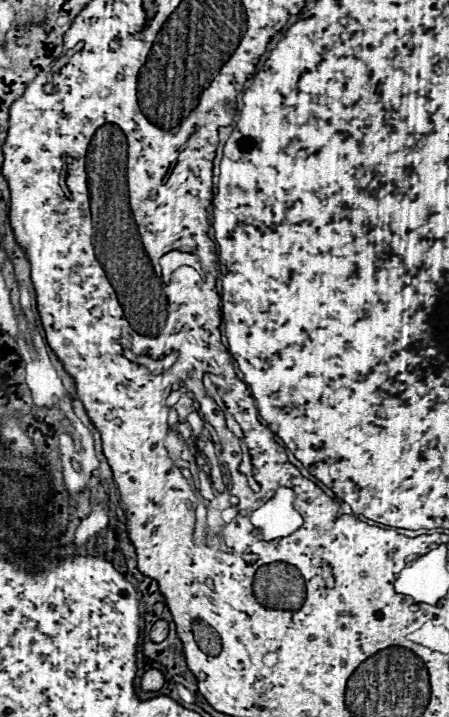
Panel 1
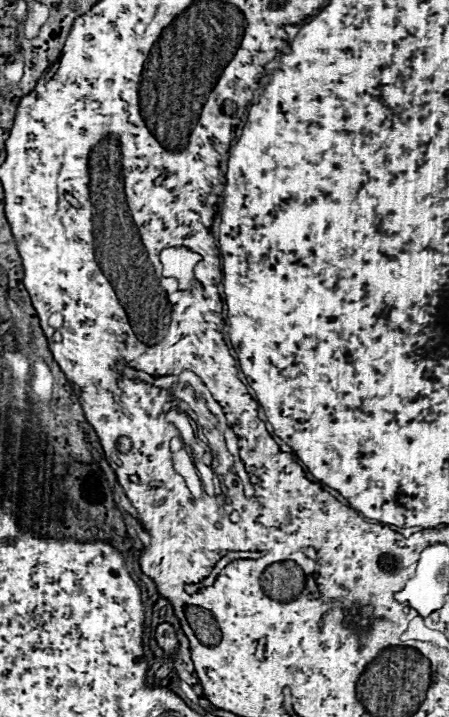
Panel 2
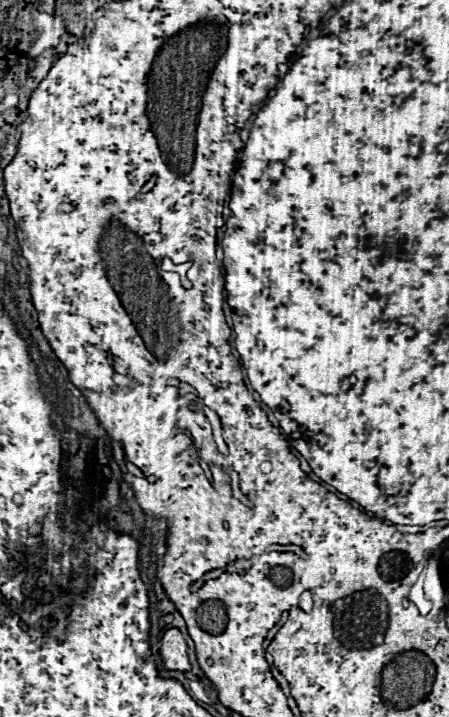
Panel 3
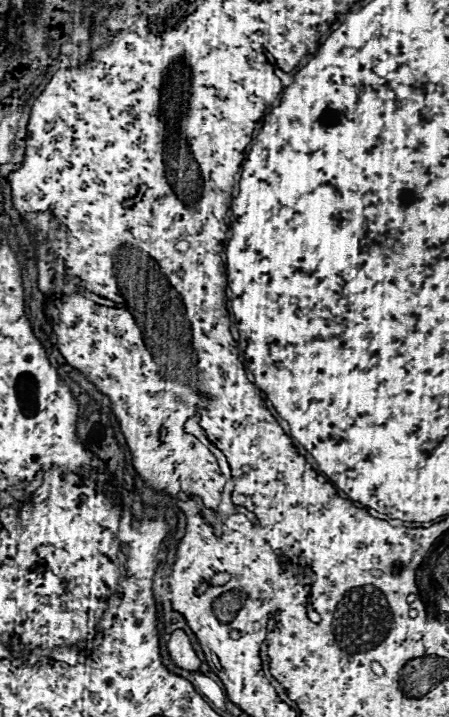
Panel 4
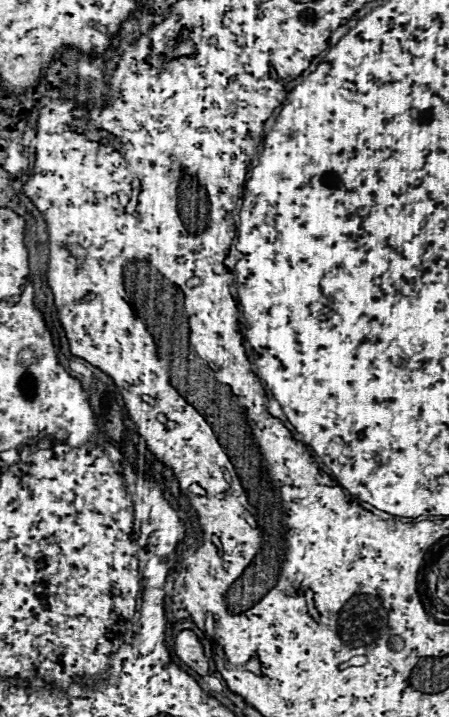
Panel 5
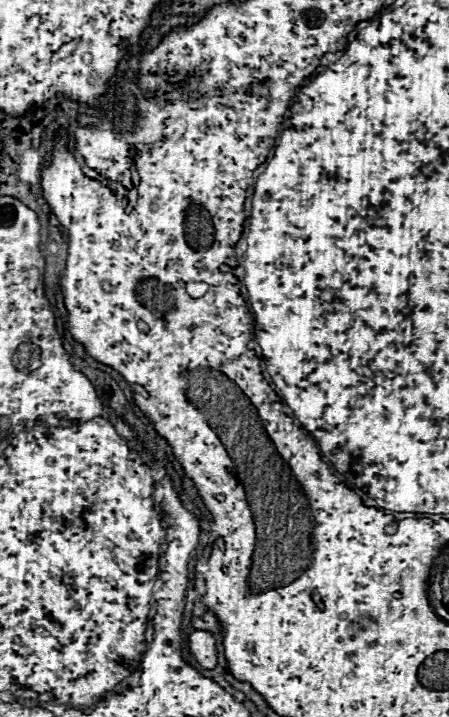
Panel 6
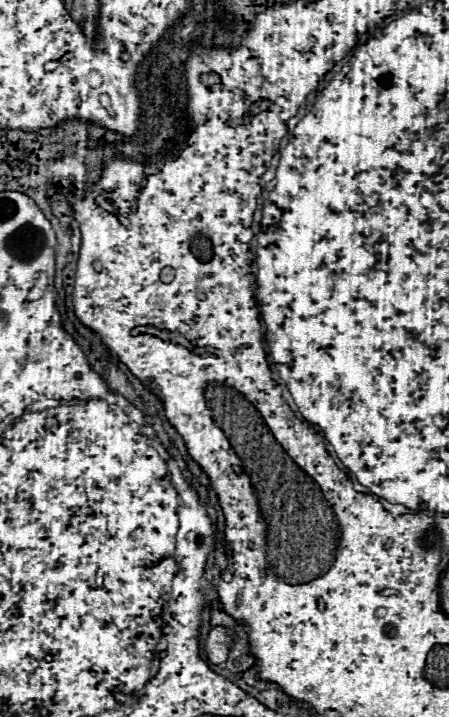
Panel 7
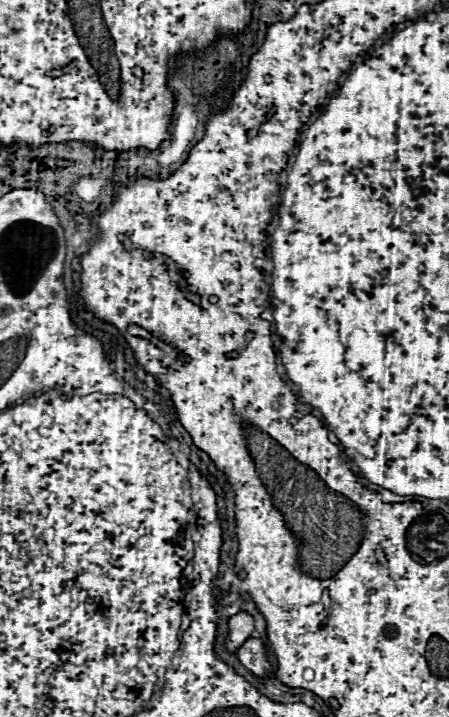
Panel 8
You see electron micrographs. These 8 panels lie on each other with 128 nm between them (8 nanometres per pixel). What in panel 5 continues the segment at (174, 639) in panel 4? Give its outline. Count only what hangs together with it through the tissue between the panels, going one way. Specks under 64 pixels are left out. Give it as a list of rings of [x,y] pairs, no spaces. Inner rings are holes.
[[[182,630],[176,636],[176,656],[200,676],[208,674],[208,658],[204,654],[204,646],[192,630]]]

